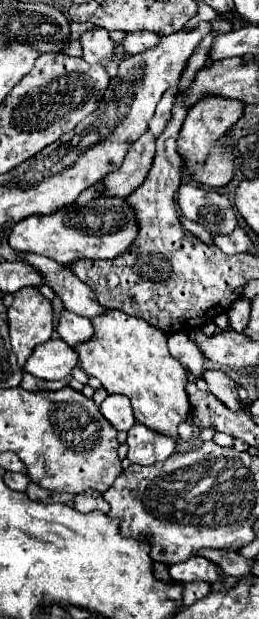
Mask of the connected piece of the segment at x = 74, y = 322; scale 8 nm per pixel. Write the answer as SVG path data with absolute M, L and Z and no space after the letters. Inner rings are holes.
M63 310L59 320L57 320L57 332L69 346L75 346L77 342L91 338L93 328L91 328L91 322L87 318Z

